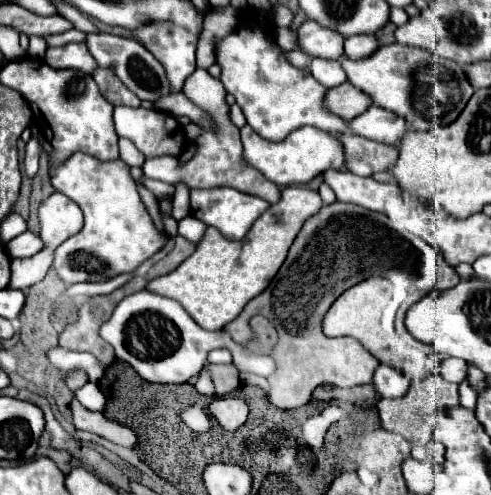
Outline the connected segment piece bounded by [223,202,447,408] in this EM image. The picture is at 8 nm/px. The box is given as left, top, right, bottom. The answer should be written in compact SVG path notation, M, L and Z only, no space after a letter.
M333 202L323 206L303 224L287 260L279 268L269 288L253 298L243 308L239 318L223 328L237 344L247 344L253 336L249 328L251 316L263 314L265 318L275 320L275 324L279 322L279 344L273 350L277 372L273 376L273 390L269 393L269 400L275 406L299 408L311 400L313 390L321 384L351 388L371 382L373 372L379 366L377 358L373 358L373 354L369 354L369 350L365 350L355 338L325 336L321 322L333 300L361 280L369 276L385 276L389 280L399 278L403 272L403 260L407 298L415 302L435 288L439 278L443 278L447 272L445 260L437 250L433 250L433 246L417 236L415 242L403 238L389 228L389 218L385 218L385 214L365 210L357 204Z

